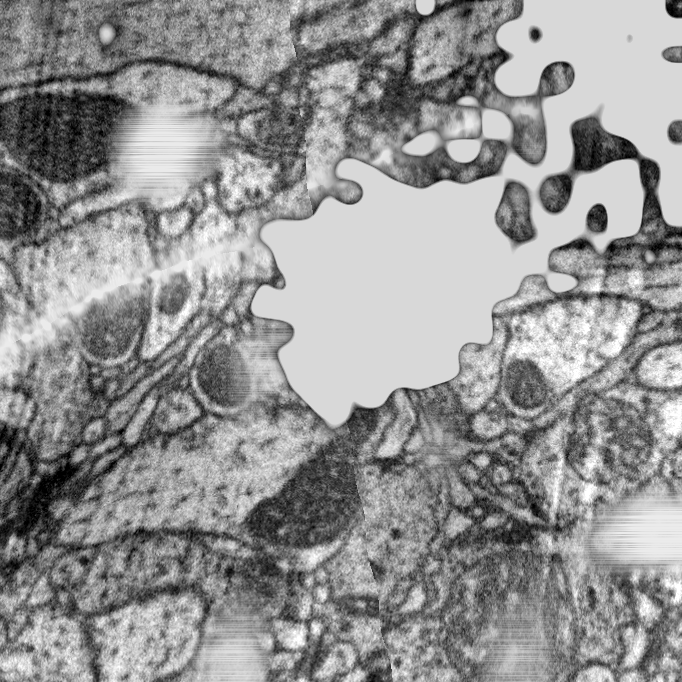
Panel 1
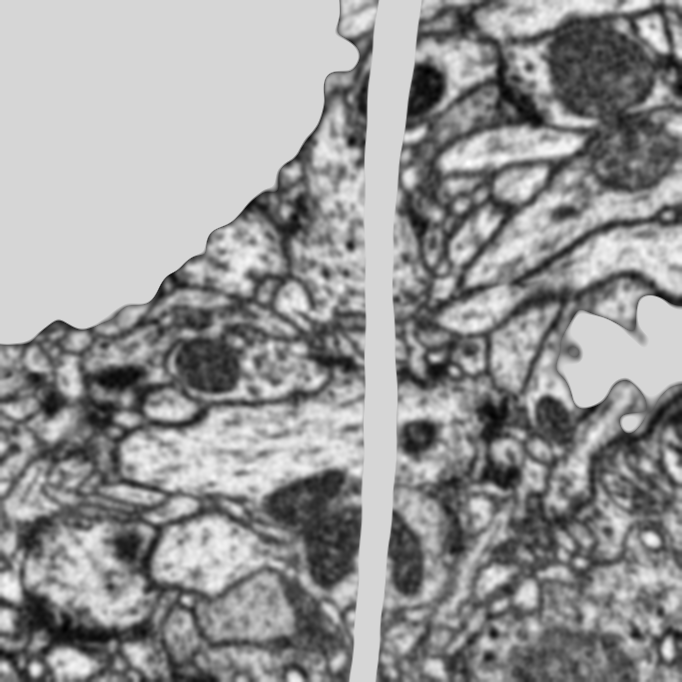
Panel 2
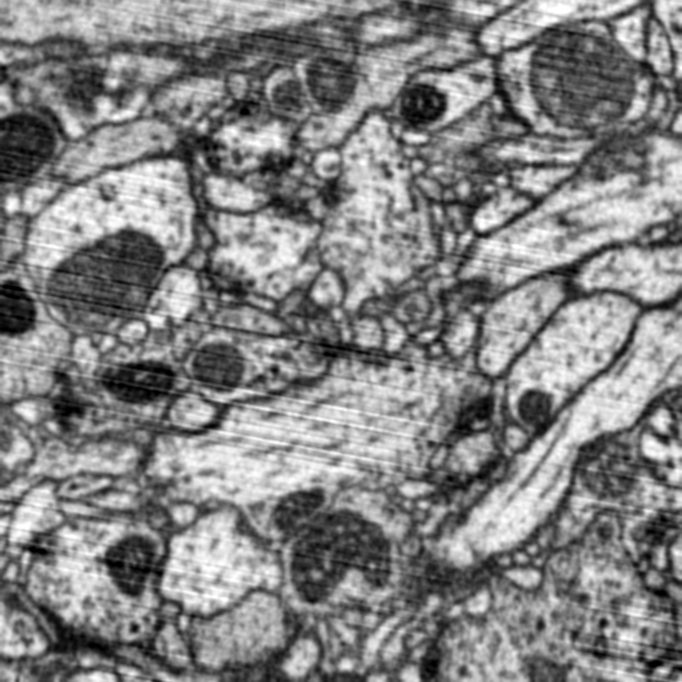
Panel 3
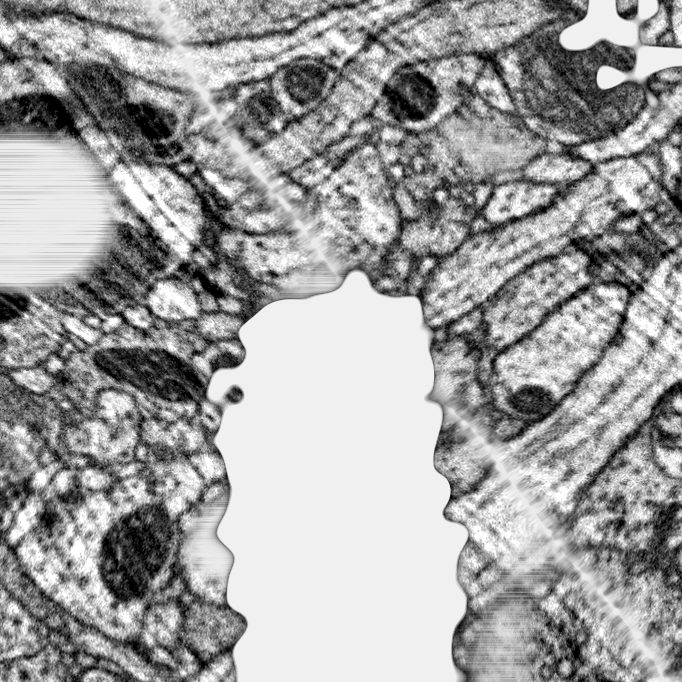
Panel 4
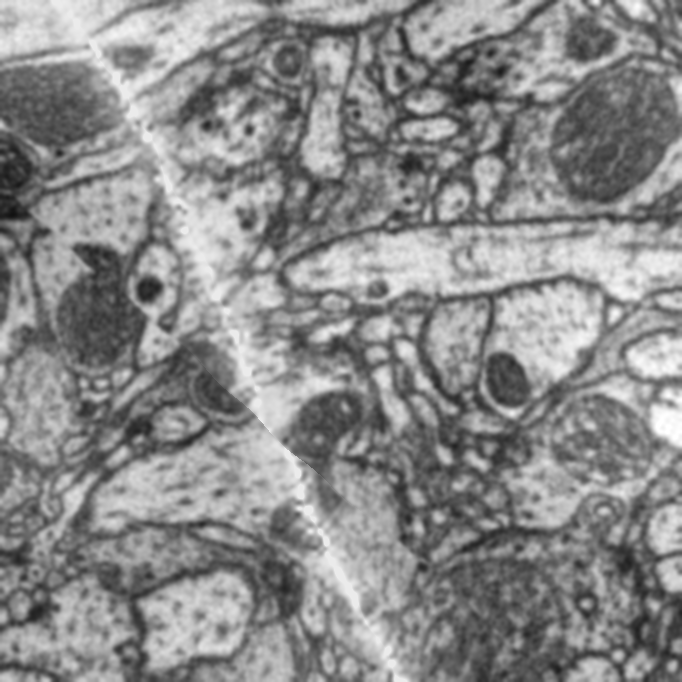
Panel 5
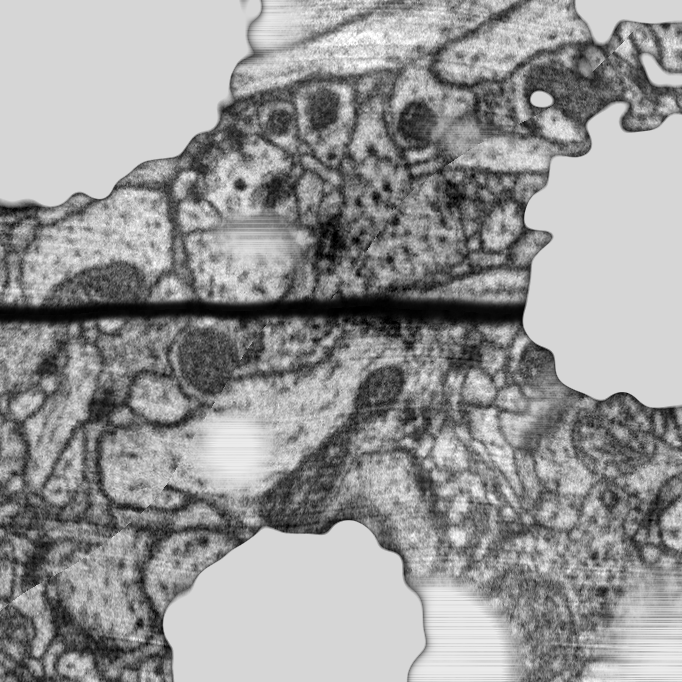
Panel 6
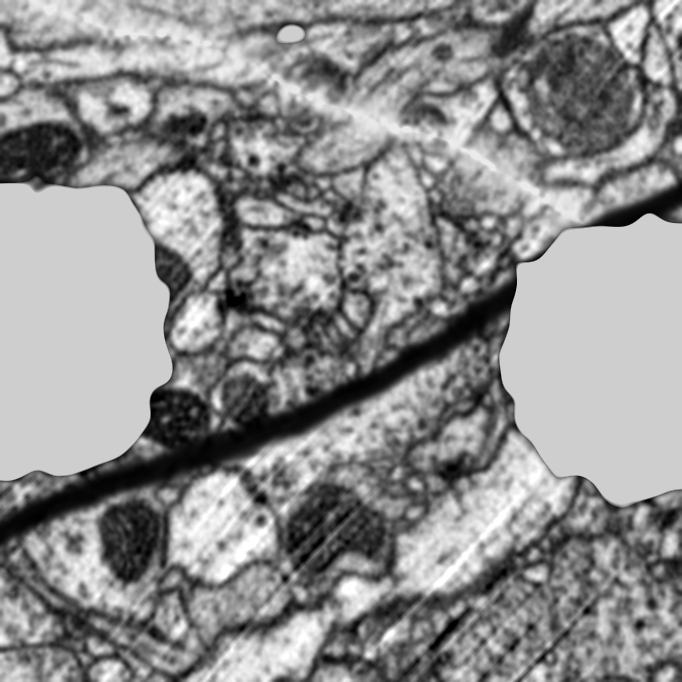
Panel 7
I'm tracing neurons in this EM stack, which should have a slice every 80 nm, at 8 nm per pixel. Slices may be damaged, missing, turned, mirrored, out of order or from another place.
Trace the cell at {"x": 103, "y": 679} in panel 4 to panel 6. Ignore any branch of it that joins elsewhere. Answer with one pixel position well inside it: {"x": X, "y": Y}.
{"x": 82, "y": 667}

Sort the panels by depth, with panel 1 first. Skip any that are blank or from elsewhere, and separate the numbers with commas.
1, 5, 6, 2, 3, 7, 4

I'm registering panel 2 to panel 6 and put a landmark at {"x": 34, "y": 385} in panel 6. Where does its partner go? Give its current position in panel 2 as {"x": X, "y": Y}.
{"x": 30, "y": 395}

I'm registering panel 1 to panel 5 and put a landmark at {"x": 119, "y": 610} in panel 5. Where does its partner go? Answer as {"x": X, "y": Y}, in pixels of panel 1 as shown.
{"x": 90, "y": 627}

